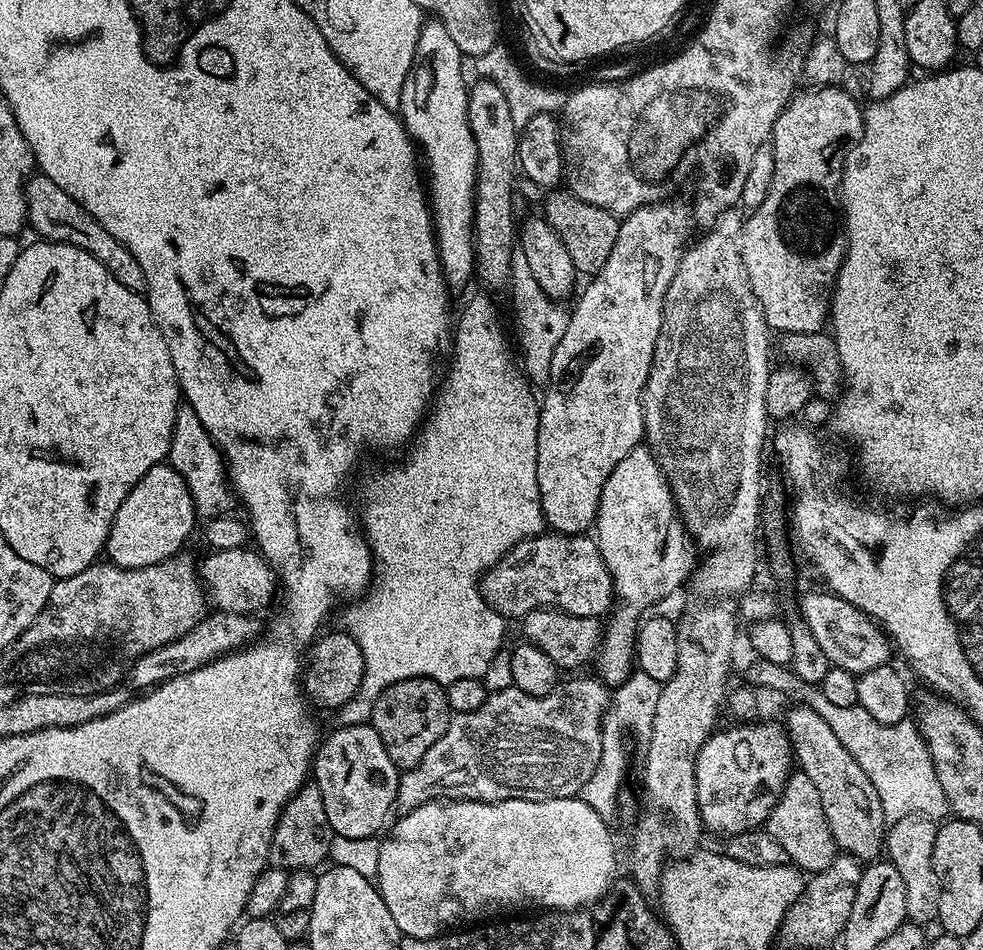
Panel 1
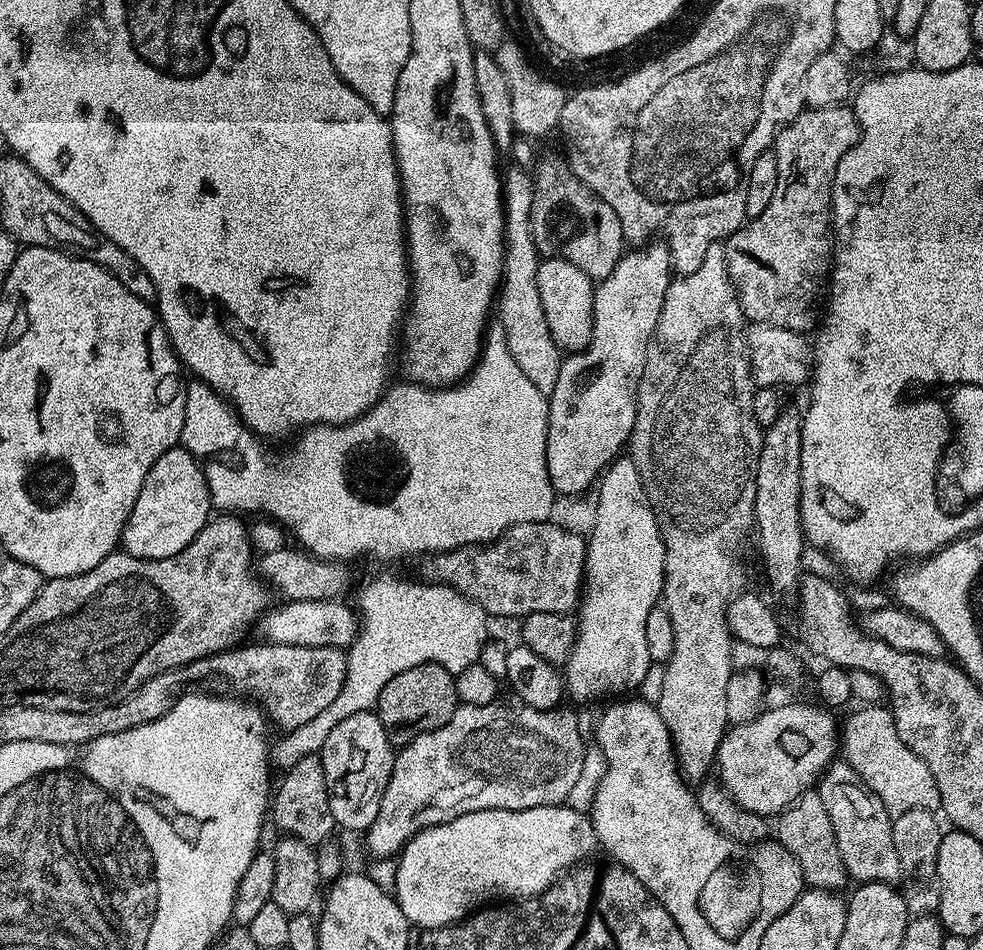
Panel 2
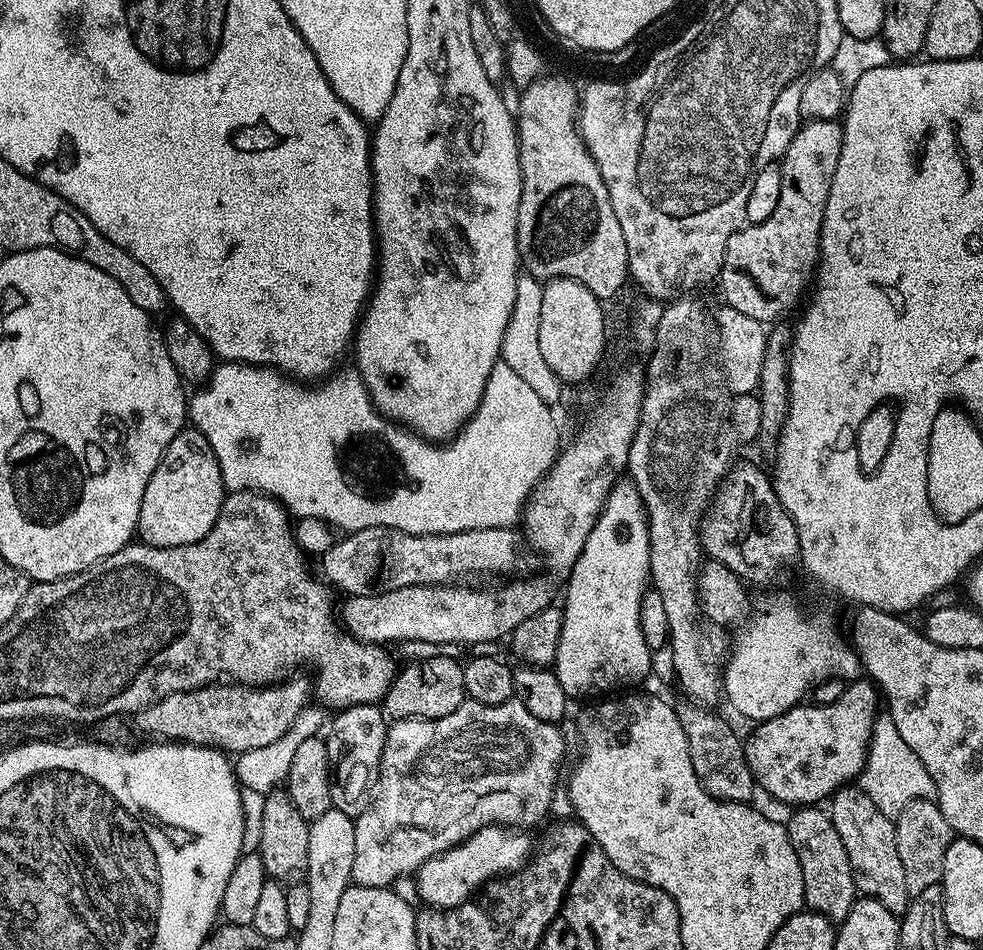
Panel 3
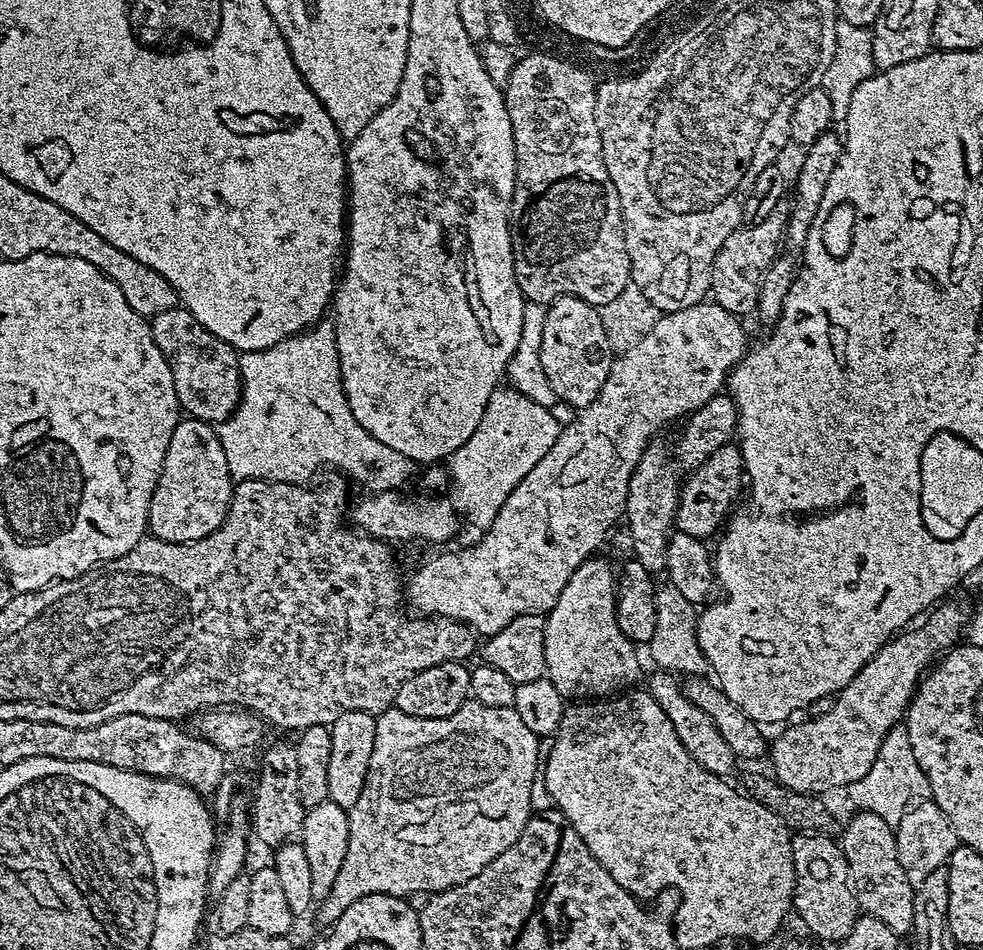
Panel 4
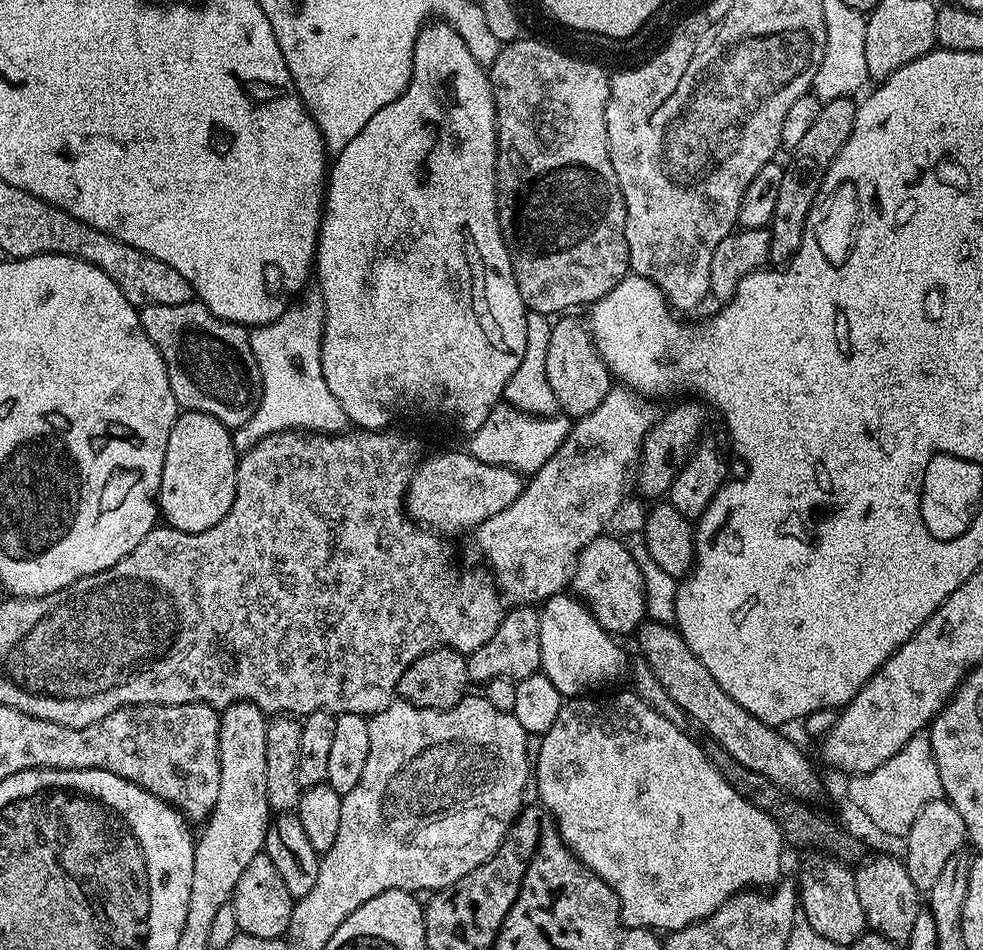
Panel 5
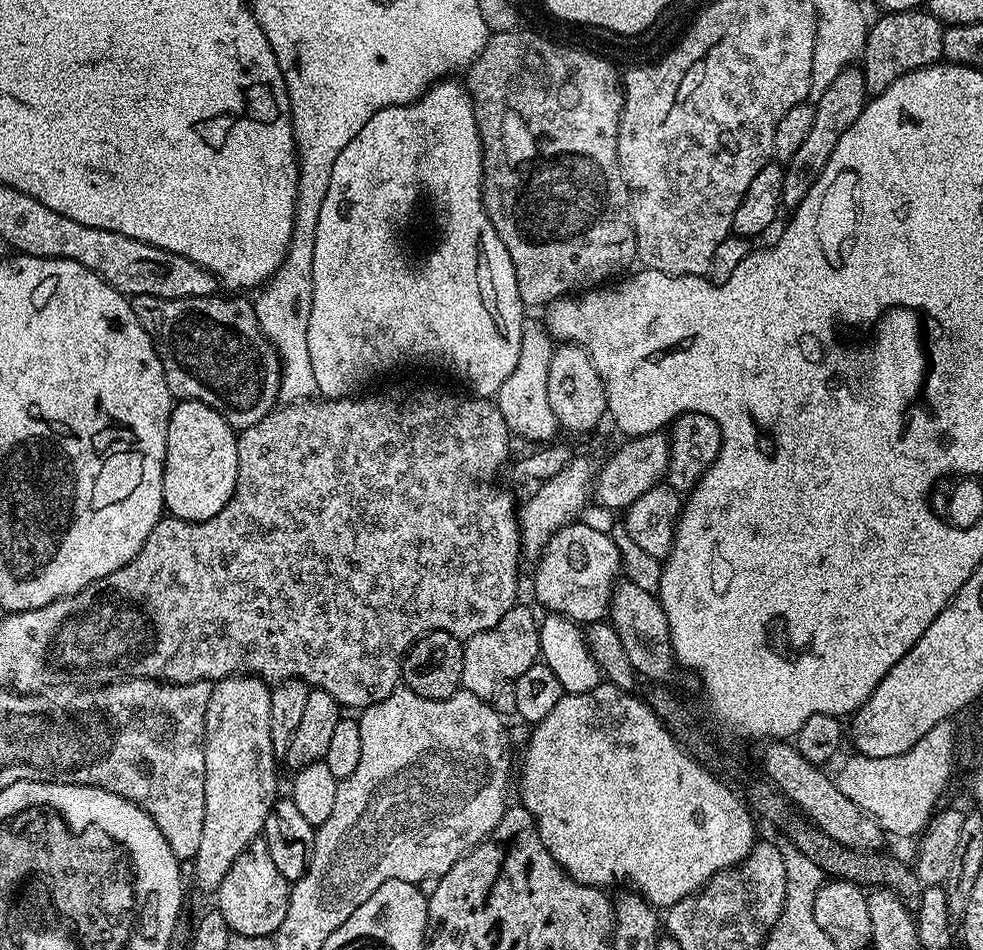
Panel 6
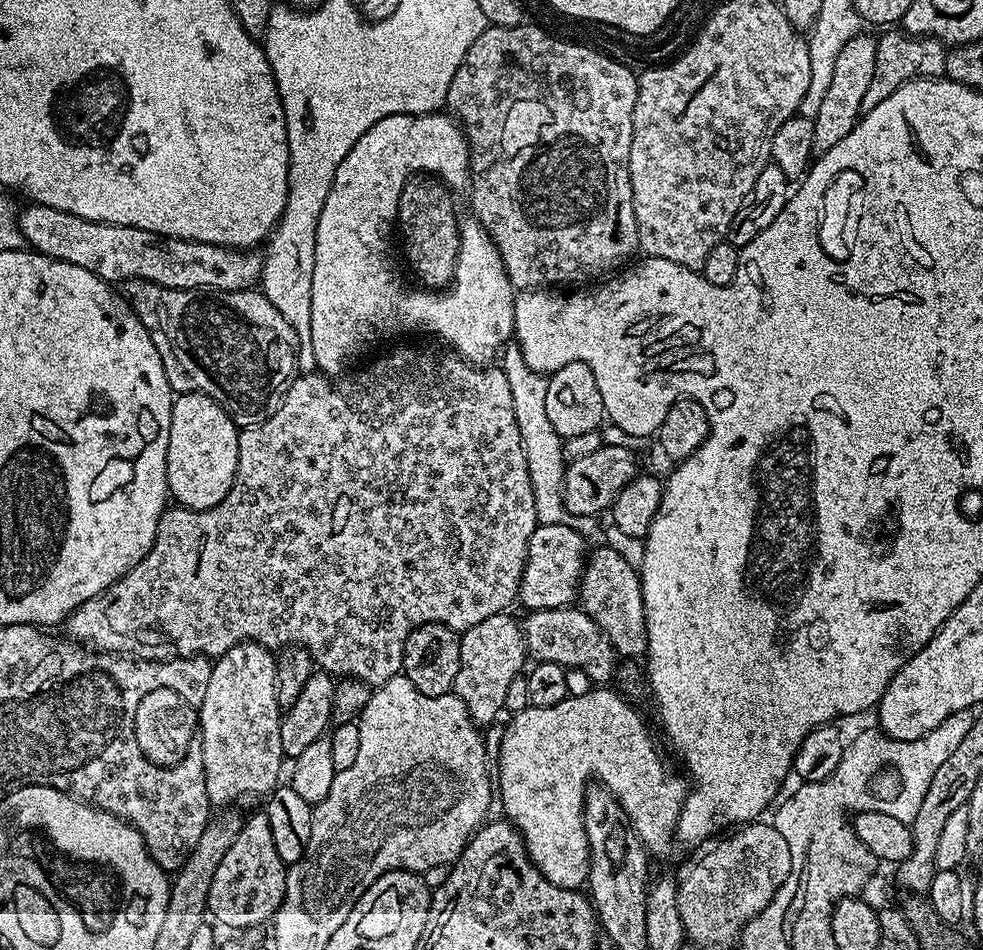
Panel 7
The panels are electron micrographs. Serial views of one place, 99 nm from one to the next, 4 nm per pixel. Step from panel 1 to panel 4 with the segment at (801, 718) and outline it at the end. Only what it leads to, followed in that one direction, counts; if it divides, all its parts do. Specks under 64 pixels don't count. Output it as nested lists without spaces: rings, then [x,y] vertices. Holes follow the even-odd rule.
[[[857,811],[855,815],[849,824],[843,825],[838,843],[844,849],[848,876],[852,879],[860,911],[865,916],[878,918],[878,922],[886,922],[886,926],[898,934],[911,933],[918,892],[910,878],[906,878],[906,870],[902,870],[893,825],[882,822],[878,814]]]

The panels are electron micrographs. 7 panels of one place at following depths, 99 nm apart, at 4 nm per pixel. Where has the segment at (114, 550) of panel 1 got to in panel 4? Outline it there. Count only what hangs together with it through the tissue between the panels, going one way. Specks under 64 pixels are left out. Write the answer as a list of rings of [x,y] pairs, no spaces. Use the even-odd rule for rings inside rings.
[[[181,419],[174,434],[170,434],[170,446],[166,446],[166,458],[150,498],[147,531],[155,539],[175,544],[194,542],[206,538],[206,534],[214,534],[226,518],[233,487],[219,431],[206,420]]]

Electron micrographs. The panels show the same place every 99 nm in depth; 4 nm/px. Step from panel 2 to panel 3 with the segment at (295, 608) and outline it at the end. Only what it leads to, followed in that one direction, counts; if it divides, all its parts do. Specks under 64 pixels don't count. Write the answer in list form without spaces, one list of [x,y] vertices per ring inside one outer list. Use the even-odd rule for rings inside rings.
[[[512,578],[493,592],[471,592],[465,586],[431,584],[430,586],[402,586],[389,592],[378,592],[371,596],[348,596],[345,604],[338,608],[338,620],[343,631],[361,640],[364,644],[387,645],[387,640],[421,640],[424,644],[465,644],[471,646],[478,642],[503,641],[511,637],[512,631],[526,618],[534,618],[542,609],[553,603],[544,580],[532,578]]]

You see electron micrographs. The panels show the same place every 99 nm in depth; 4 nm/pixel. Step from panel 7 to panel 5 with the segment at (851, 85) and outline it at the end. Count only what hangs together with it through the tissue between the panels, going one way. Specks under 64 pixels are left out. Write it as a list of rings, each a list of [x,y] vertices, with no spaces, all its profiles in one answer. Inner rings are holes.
[[[850,96],[823,101],[814,126],[810,126],[810,131],[804,135],[802,142],[798,142],[794,150],[796,160],[784,164],[782,187],[778,189],[778,198],[774,202],[774,214],[770,225],[772,241],[768,251],[769,265],[787,264],[798,250],[798,246],[802,246],[806,220],[818,198],[818,190],[825,187],[826,170],[834,162],[834,158],[838,158],[842,146],[846,146],[850,138],[850,130],[854,130],[857,107],[857,101]]]

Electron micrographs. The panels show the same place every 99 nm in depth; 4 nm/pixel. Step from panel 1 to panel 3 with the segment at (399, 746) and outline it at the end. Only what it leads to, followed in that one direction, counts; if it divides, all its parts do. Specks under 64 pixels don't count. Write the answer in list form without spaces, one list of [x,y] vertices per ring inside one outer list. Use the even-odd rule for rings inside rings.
[[[428,656],[425,660],[416,660],[397,671],[384,696],[382,707],[393,721],[398,720],[437,720],[454,714],[458,706],[465,702],[463,663],[452,656]]]

